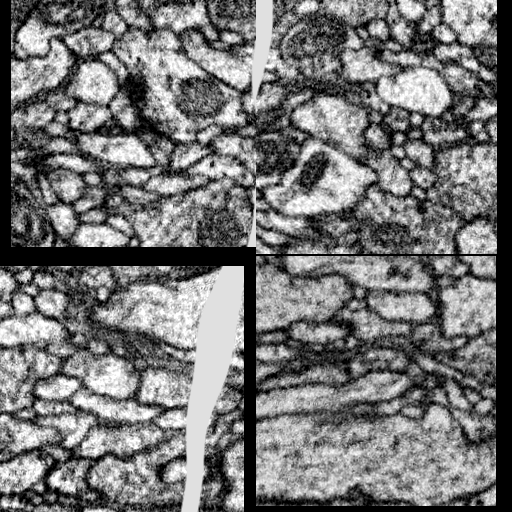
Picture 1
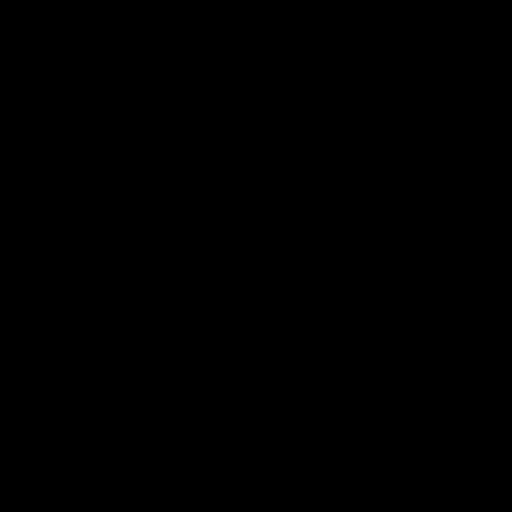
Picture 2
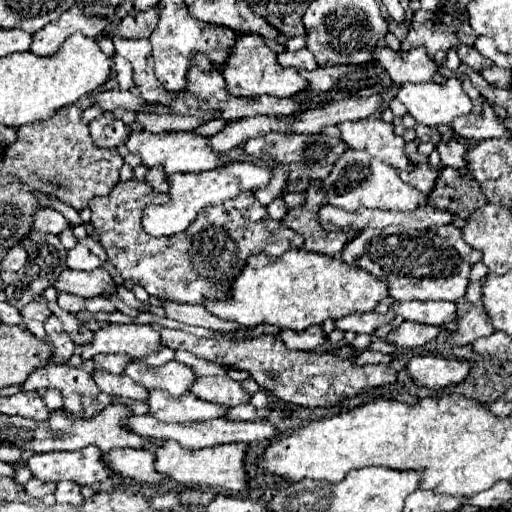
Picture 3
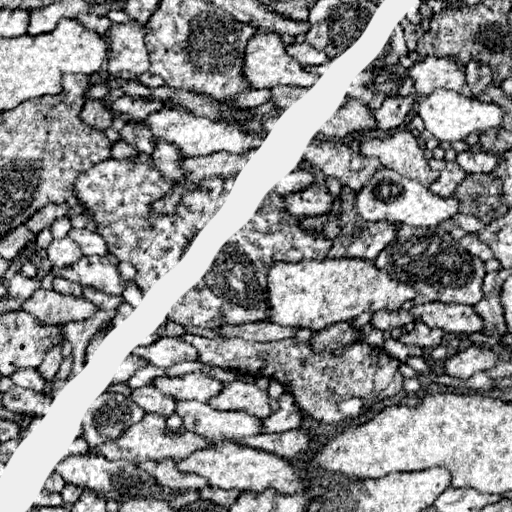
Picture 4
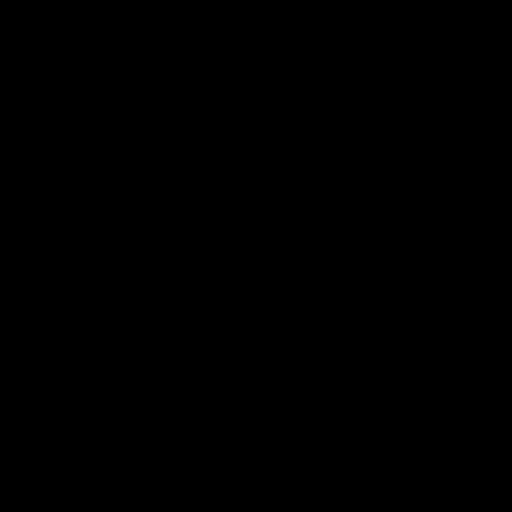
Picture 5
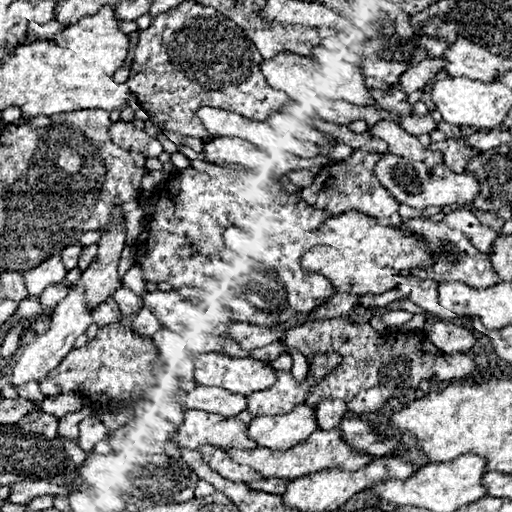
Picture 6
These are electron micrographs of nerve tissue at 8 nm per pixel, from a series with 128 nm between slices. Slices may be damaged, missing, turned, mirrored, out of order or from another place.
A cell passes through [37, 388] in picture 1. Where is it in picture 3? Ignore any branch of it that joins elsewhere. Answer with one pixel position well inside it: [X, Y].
[110, 384]

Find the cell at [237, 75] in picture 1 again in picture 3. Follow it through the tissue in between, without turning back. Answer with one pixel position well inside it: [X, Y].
[254, 70]

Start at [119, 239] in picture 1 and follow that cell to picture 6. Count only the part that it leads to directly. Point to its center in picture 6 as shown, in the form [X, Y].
[71, 320]

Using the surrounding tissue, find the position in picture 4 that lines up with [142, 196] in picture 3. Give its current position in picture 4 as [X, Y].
[131, 188]

